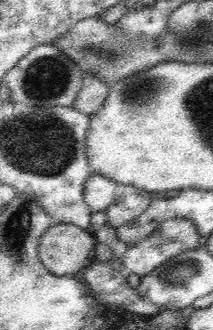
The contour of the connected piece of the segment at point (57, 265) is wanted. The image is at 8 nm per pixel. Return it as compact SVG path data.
M54 223L40 238L39 260L52 275L79 276L93 260L90 258L98 240L88 230L73 223Z

